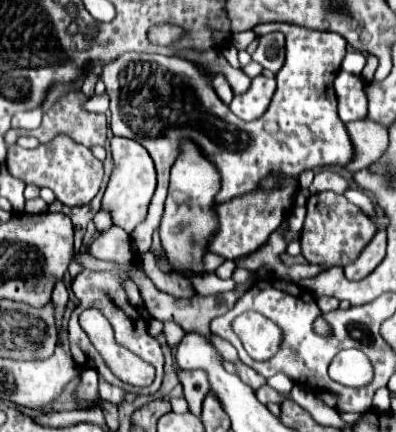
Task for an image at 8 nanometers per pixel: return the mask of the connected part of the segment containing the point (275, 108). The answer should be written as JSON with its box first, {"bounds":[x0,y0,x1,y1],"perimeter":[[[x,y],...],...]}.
{"bounds":[101,23,353,256],"perimeter":[[[261,23],[253,31],[258,36],[277,29],[287,35],[287,59],[277,73],[277,91],[267,113],[249,123],[235,117],[217,97],[207,75],[181,57],[125,53],[103,67],[101,79],[111,97],[113,135],[139,141],[149,151],[157,169],[157,189],[147,219],[130,235],[132,250],[137,256],[151,248],[153,231],[159,227],[167,197],[169,169],[179,155],[179,141],[183,137],[193,139],[221,171],[217,203],[255,193],[269,175],[299,181],[303,171],[351,161],[353,145],[335,111],[333,89],[333,79],[345,57],[347,41],[339,33],[313,31],[289,23]]]}

